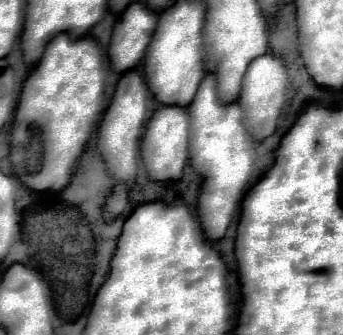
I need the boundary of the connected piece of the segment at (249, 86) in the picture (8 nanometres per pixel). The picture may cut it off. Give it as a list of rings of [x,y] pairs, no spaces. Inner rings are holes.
[[[269,53],[251,61],[243,79],[239,105],[243,111],[245,129],[255,141],[261,143],[263,139],[271,137],[277,131],[277,121],[285,103],[285,91],[287,91],[287,69],[283,65],[283,59],[277,53]]]

